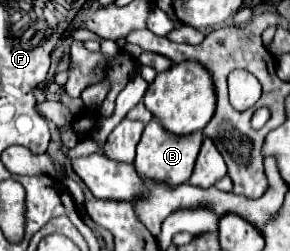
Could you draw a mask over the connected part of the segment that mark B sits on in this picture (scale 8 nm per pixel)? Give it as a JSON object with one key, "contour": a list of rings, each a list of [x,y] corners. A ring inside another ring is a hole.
{"contour":[[[152,120],[146,124],[142,140],[138,142],[134,168],[146,180],[158,180],[158,184],[166,184],[168,188],[176,188],[178,184],[188,182],[190,172],[194,170],[194,162],[196,162],[202,140],[204,140],[202,132],[194,132],[188,136],[174,136],[174,134],[162,130],[162,126],[156,120]]]}

